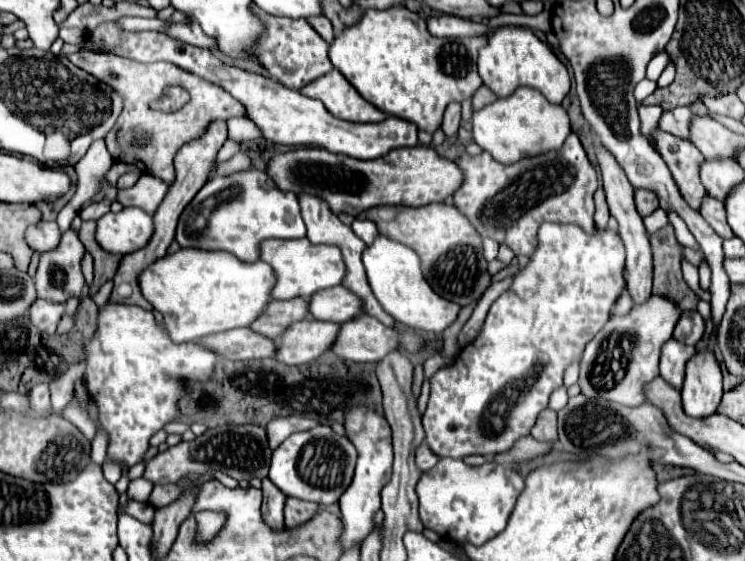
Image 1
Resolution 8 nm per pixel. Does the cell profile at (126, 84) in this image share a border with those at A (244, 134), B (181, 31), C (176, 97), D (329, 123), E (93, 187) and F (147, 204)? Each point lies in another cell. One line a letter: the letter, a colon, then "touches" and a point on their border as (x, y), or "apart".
A: touches (235, 116)
B: apart
C: touches (161, 94)
D: touches (184, 70)
E: touches (108, 150)
F: touches (157, 177)

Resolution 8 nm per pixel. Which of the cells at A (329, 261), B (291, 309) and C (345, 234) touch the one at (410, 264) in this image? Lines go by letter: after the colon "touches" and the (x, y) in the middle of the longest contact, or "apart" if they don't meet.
A: apart
B: apart
C: touches (372, 291)

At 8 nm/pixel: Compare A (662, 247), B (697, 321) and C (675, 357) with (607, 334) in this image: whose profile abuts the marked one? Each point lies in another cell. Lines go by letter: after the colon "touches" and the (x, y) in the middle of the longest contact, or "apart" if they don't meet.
A: touches (668, 300)
B: touches (675, 324)
C: touches (660, 355)

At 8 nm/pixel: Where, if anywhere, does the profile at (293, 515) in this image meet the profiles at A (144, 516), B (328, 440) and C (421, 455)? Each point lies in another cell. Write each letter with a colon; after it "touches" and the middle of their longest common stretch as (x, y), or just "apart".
A: apart
B: touches (306, 500)
C: apart

